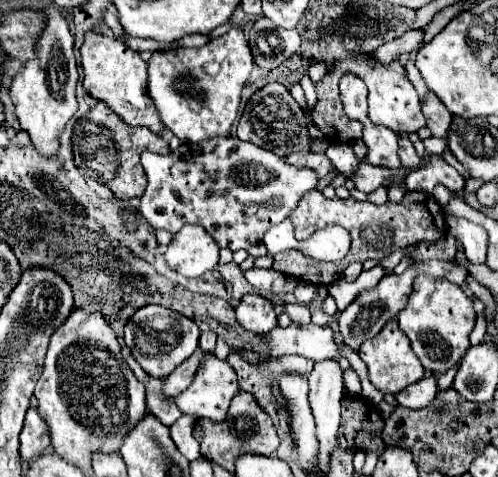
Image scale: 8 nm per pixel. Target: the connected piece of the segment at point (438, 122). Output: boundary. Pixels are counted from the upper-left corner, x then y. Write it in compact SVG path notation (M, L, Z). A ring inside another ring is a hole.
M428 94L422 104L422 110L426 116L426 126L432 130L432 136L446 140L452 124L452 114L446 110L446 106L440 104L440 100L434 94Z

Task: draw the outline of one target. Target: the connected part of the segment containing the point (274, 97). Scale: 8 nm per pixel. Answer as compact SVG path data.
M278 82L266 84L264 88L260 88L252 94L252 98L246 102L244 114L238 122L236 136L240 140L248 140L248 142L254 142L256 146L268 148L280 156L288 156L290 152L298 152L298 150L306 150L308 142L310 142L308 124L306 124L300 104L292 98L290 90Z

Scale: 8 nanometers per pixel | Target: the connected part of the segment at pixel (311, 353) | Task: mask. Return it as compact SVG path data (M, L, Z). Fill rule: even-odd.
M292 322L288 328L276 326L274 330L262 336L262 342L268 346L274 358L284 354L298 354L314 362L334 358L339 360L344 371L351 368L349 361L340 356L338 346L334 344L332 338L332 330L316 326L314 322L306 326Z

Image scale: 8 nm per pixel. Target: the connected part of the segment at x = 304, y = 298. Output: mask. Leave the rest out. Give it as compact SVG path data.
M300 280L298 286L296 286L296 290L294 290L294 296L296 296L296 300L300 304L308 304L312 300L312 296L314 296L314 290L316 290L314 284Z

